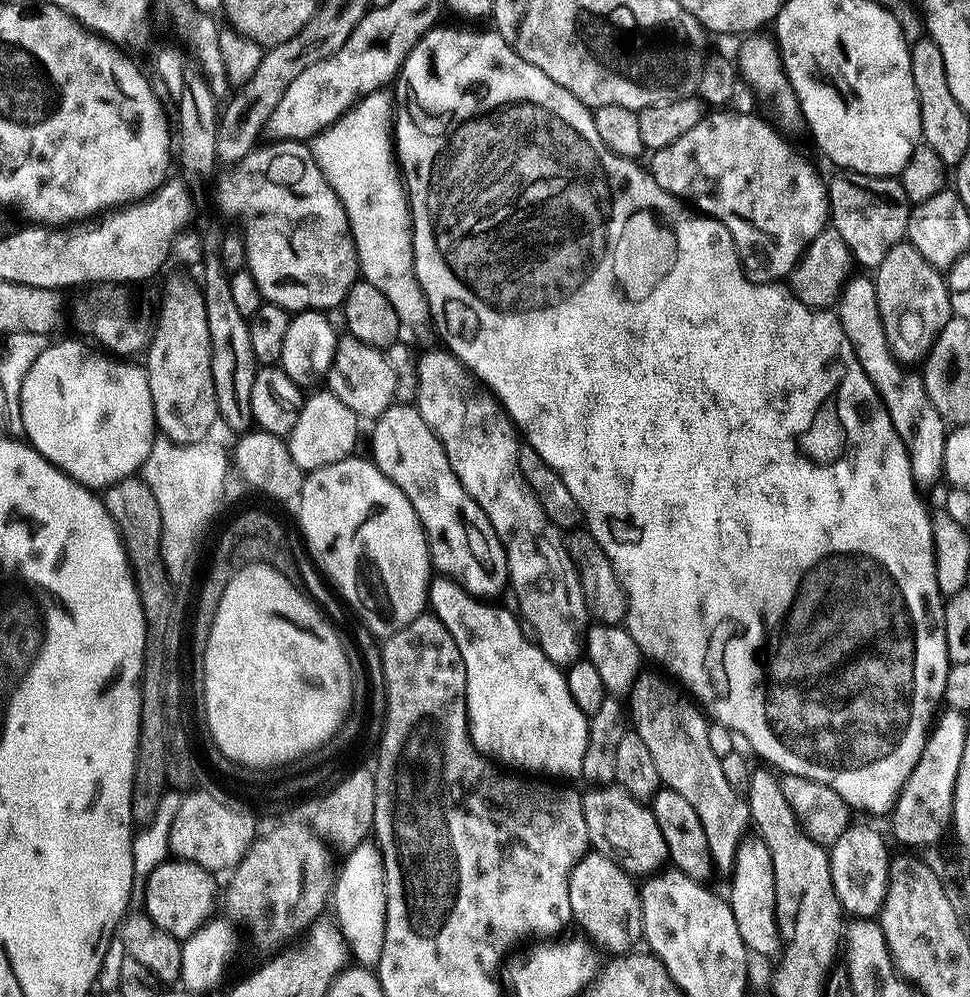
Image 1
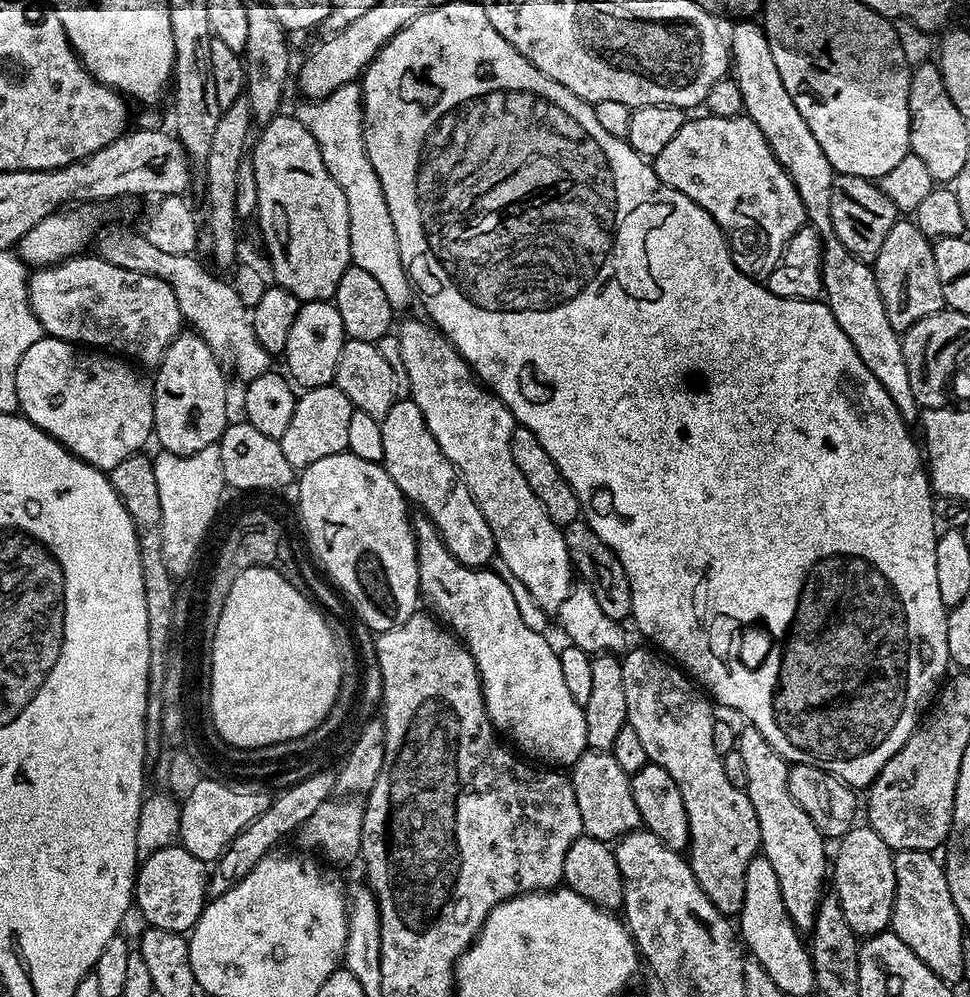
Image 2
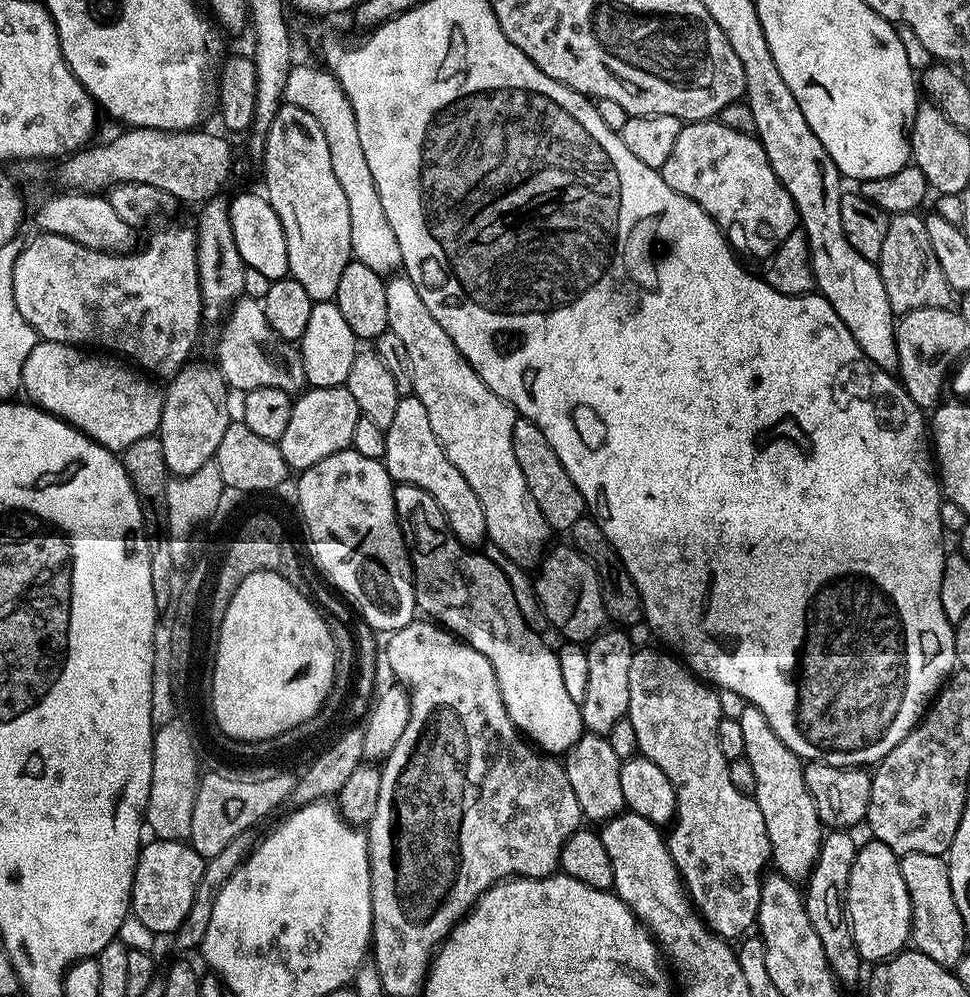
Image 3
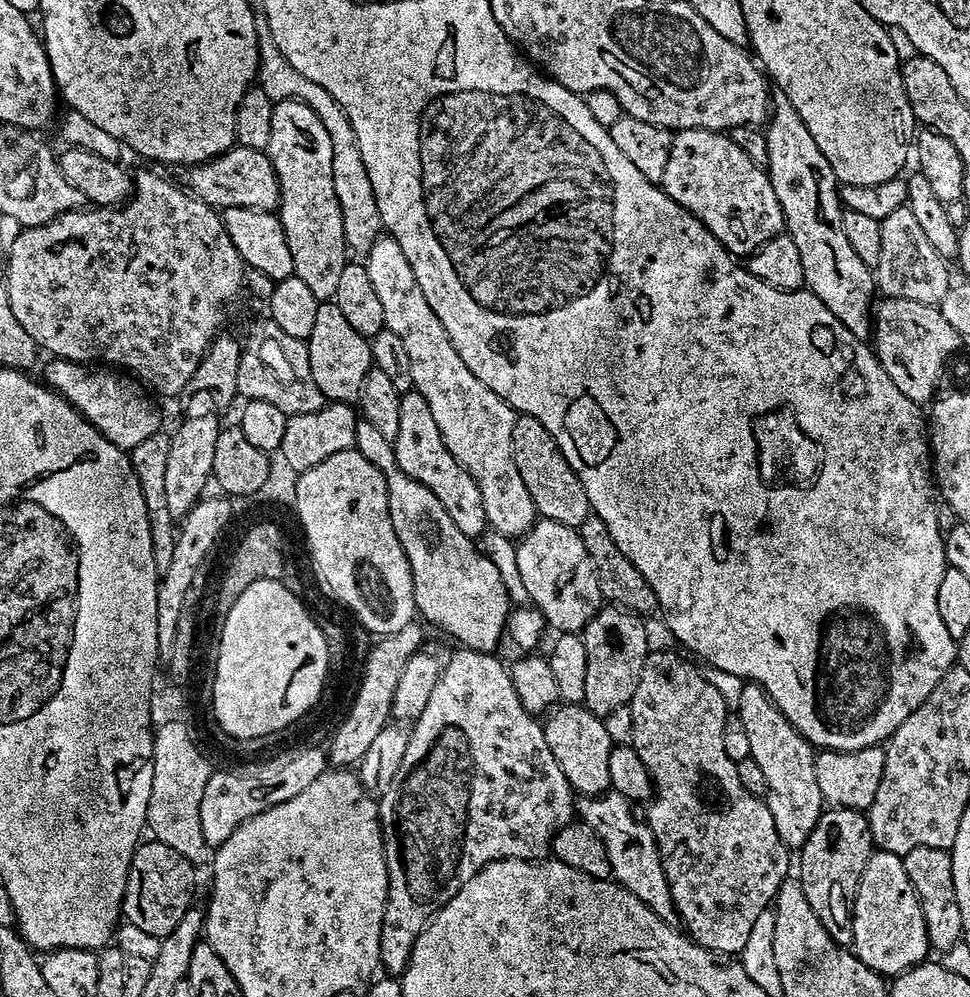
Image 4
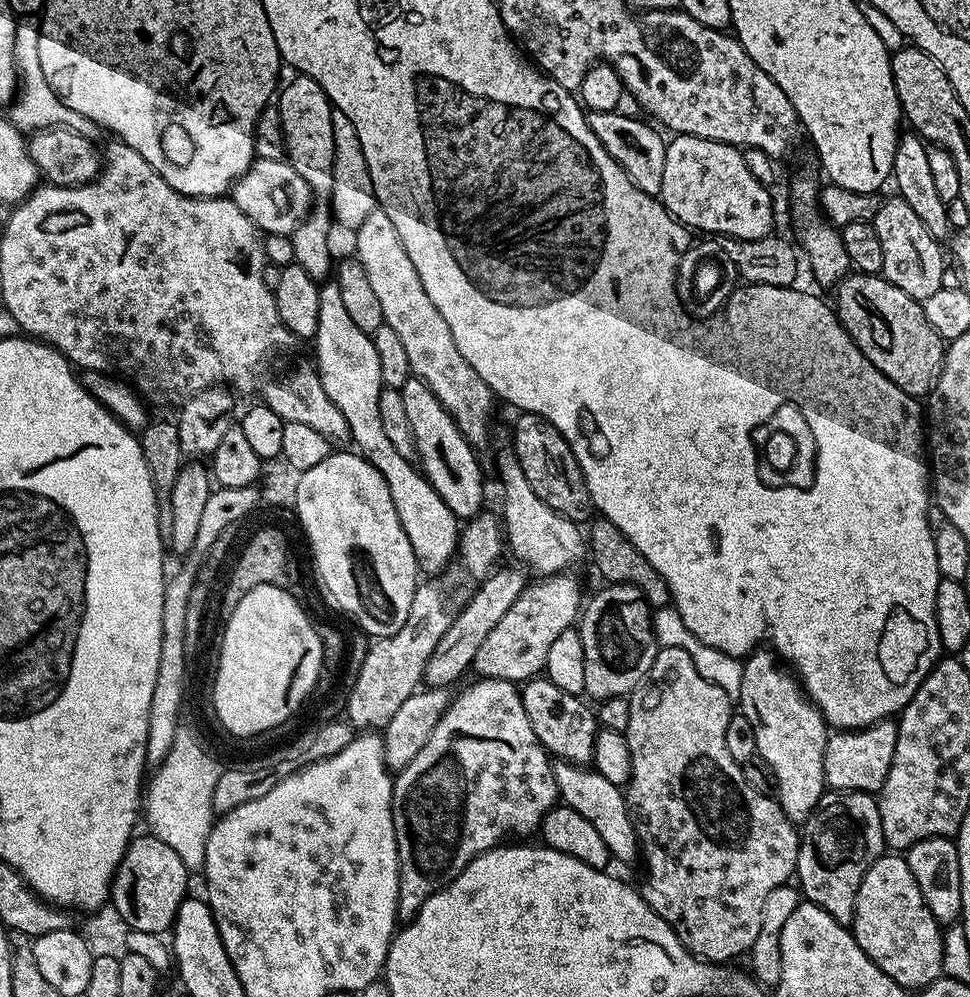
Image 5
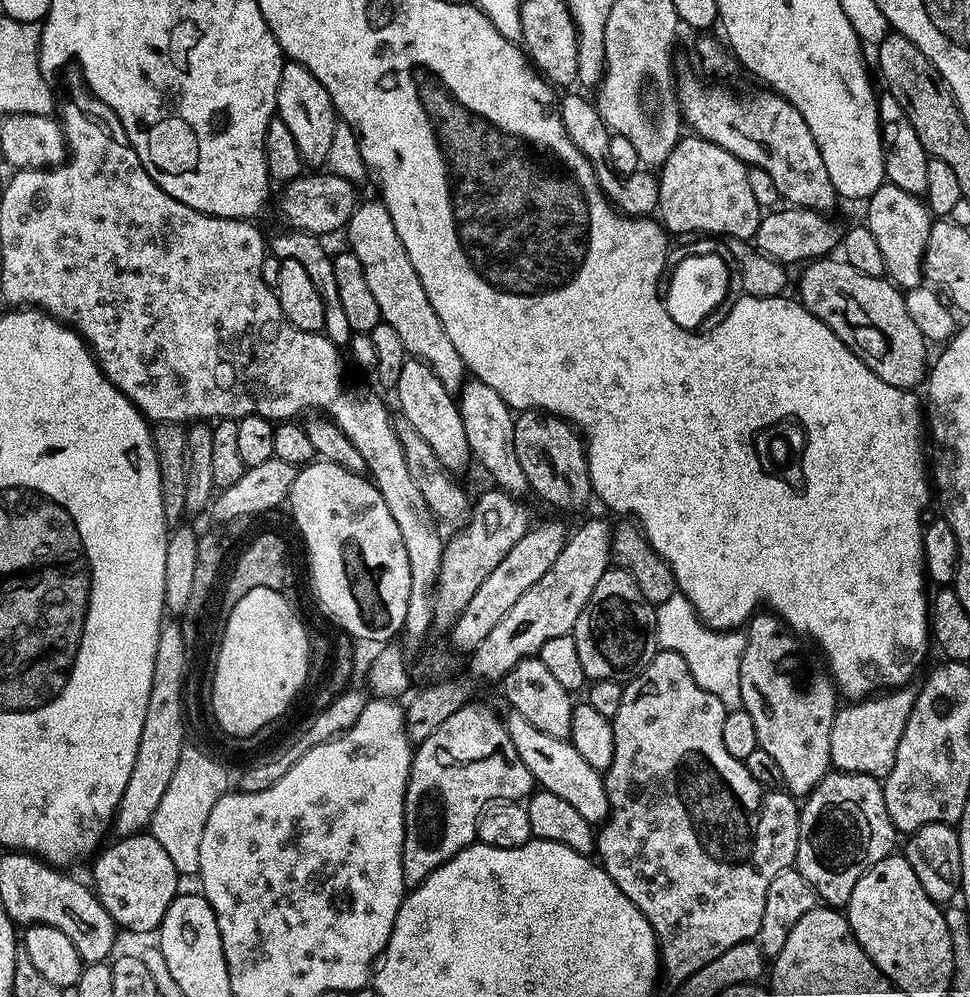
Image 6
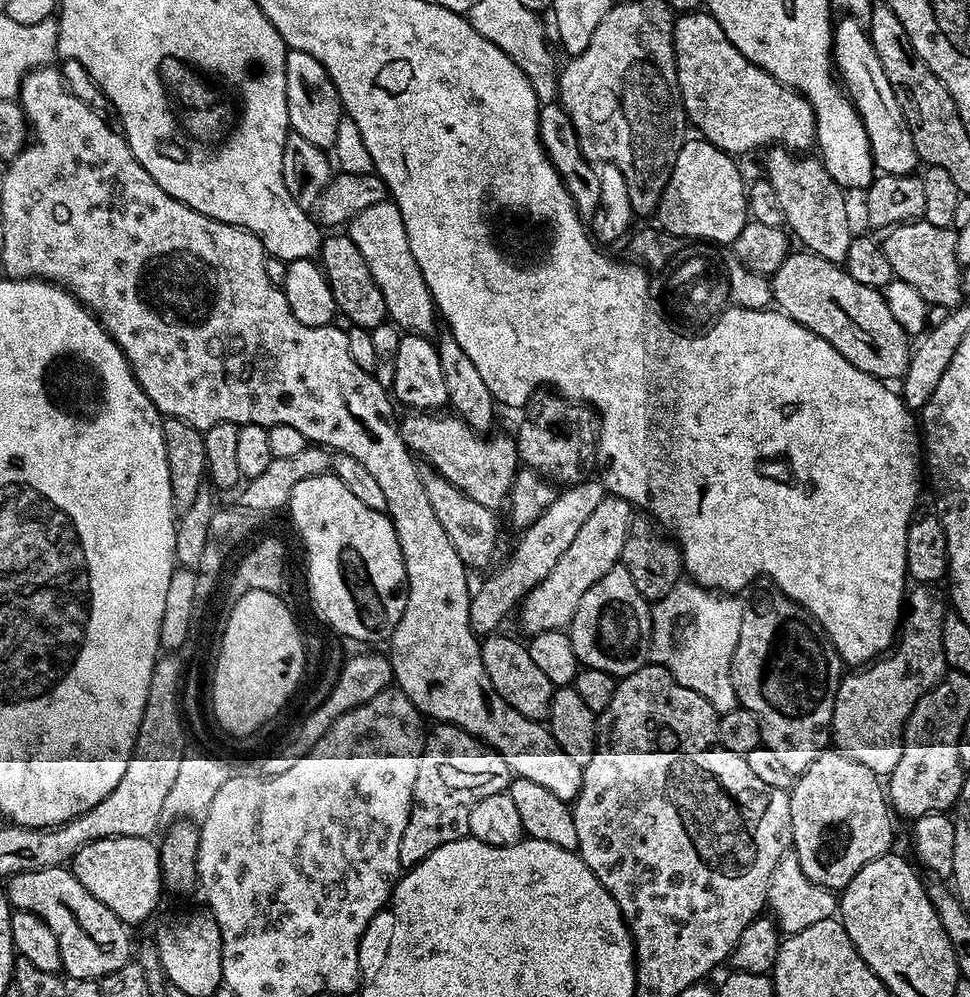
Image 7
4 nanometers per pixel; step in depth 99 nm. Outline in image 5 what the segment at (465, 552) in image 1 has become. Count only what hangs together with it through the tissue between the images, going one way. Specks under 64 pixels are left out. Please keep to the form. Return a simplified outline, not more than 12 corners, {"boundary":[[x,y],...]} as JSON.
{"boundary":[[426,382],[400,389],[422,475],[457,521],[485,507],[477,449]]}

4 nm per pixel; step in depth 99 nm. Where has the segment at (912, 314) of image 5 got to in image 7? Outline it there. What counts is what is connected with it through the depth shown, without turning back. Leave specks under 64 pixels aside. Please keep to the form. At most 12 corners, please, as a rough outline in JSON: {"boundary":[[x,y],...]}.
{"boundary":[[789,251],[775,307],[858,370],[899,381],[914,348],[883,291]]}

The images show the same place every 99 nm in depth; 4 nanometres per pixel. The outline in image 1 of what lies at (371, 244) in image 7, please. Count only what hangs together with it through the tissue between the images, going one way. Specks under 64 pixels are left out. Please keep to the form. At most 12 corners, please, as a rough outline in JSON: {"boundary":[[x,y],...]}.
{"boundary":[[443,347],[414,407],[504,544],[510,592],[550,662],[584,652],[561,529],[518,470],[508,411]]}

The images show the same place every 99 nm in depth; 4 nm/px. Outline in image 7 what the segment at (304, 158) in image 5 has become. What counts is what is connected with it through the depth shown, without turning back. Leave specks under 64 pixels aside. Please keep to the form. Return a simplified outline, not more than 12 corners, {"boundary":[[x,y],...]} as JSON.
{"boundary":[[289,51],[291,131],[328,150],[342,109],[318,58]]}

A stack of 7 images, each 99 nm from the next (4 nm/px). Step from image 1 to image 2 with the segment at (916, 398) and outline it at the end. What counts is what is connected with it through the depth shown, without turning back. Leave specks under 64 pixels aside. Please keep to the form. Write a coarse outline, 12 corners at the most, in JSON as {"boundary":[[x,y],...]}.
{"boundary":[[744,18],[730,60],[823,241],[823,295],[905,420],[917,419],[901,337],[876,273],[834,234],[834,173]]}

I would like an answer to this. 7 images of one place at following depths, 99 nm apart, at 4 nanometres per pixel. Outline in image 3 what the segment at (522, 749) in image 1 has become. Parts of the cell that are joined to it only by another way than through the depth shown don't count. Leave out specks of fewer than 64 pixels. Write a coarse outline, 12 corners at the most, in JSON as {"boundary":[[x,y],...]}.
{"boundary":[[426,490],[392,493],[417,609],[494,666],[545,754],[586,732],[507,574]]}

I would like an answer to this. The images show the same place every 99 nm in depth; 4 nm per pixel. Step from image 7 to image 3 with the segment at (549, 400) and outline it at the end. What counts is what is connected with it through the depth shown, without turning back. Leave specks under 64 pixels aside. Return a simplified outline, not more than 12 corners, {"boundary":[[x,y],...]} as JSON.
{"boundary":[[514,422],[514,458],[549,529],[586,515],[574,478],[534,422]]}

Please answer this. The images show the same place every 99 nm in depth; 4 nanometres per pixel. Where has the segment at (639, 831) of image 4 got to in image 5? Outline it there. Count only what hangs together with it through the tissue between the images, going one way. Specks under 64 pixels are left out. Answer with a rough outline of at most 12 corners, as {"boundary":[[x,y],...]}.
{"boundary":[[553,763],[563,807],[602,834],[613,861],[637,859],[621,785]]}

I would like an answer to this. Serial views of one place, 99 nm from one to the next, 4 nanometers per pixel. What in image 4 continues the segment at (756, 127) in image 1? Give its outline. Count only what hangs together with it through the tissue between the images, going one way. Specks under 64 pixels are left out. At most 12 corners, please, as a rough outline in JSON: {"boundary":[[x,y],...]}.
{"boundary":[[679,129],[662,187],[733,257],[785,231],[767,171]]}

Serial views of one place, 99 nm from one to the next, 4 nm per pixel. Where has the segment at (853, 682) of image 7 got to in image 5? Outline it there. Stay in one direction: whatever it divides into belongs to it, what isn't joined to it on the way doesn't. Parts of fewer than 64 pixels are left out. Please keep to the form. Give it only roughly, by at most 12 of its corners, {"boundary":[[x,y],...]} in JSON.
{"boundary":[[891,719],[833,731],[825,785],[879,793],[894,762]]}

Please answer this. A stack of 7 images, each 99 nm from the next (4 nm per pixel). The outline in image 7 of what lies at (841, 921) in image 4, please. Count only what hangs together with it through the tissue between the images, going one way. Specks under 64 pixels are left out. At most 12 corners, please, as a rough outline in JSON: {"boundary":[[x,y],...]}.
{"boundary":[[835,750],[795,777],[791,847],[842,890],[889,855],[881,777]]}

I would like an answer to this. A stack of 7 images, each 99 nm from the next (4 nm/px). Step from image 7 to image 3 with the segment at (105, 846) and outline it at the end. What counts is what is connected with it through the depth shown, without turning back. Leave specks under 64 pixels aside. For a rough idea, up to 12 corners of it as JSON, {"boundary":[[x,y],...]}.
{"boundary":[[157,838],[136,859],[130,912],[153,934],[190,914],[206,860]]}

